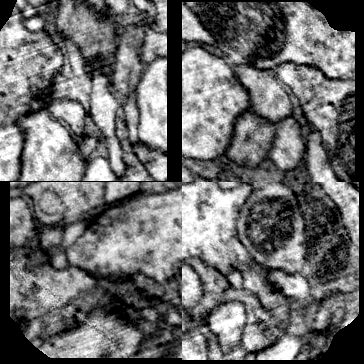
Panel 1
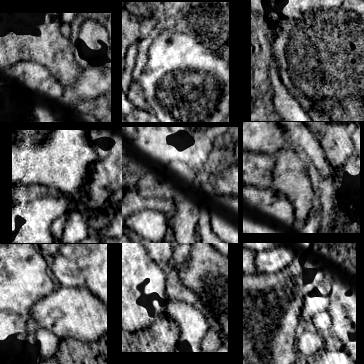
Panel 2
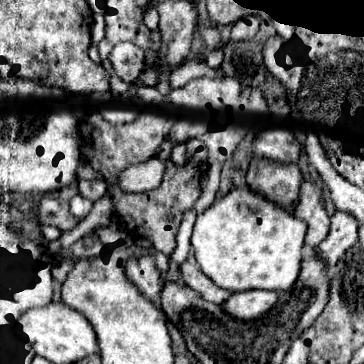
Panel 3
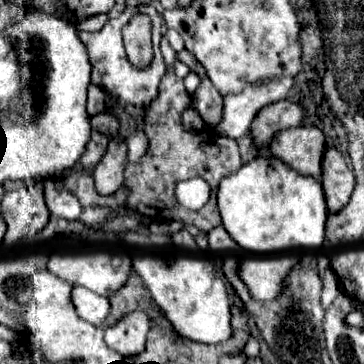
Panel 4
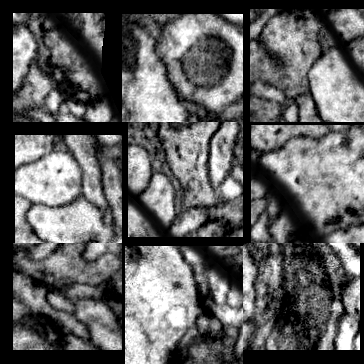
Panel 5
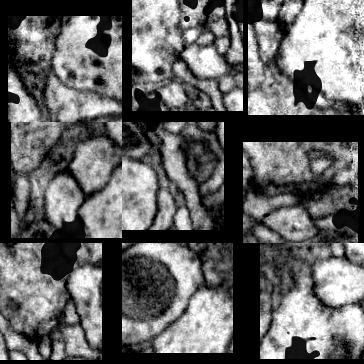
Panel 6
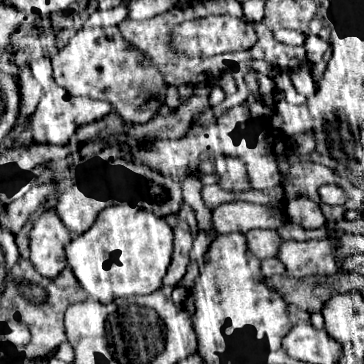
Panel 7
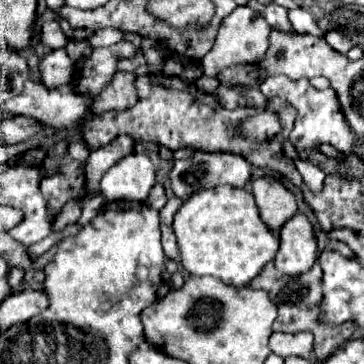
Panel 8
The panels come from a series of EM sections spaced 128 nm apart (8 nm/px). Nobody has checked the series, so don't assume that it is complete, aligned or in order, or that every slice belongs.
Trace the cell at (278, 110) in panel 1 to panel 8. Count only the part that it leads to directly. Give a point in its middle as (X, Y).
(297, 242)

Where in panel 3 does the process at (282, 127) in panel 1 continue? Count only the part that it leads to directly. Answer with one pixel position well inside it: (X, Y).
(281, 145)

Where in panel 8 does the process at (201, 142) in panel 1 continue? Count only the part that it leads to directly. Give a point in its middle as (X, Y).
(219, 233)

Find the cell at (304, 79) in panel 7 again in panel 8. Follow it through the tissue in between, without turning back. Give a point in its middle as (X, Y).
(56, 69)

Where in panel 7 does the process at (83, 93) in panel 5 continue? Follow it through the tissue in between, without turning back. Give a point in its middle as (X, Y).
(37, 302)

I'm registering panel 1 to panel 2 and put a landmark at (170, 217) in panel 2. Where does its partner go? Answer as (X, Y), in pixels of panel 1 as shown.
(114, 166)

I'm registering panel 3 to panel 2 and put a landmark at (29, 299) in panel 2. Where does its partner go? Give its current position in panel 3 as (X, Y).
(28, 316)

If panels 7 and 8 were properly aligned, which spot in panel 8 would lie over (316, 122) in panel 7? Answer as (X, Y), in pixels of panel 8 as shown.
(50, 83)

